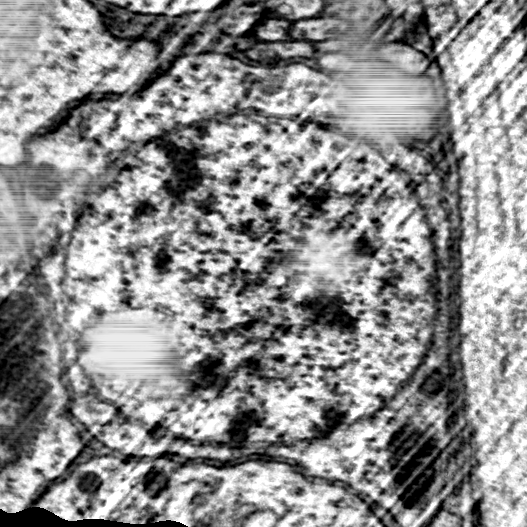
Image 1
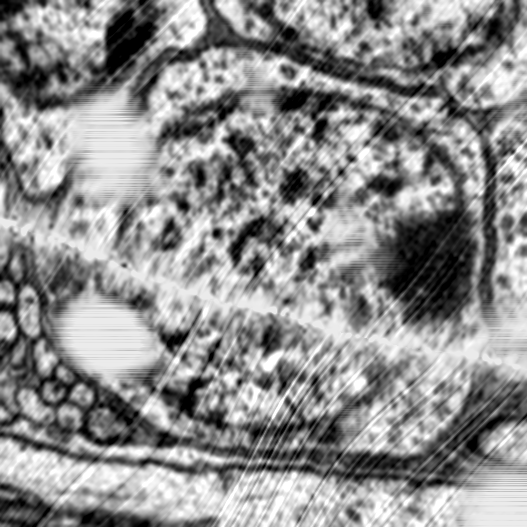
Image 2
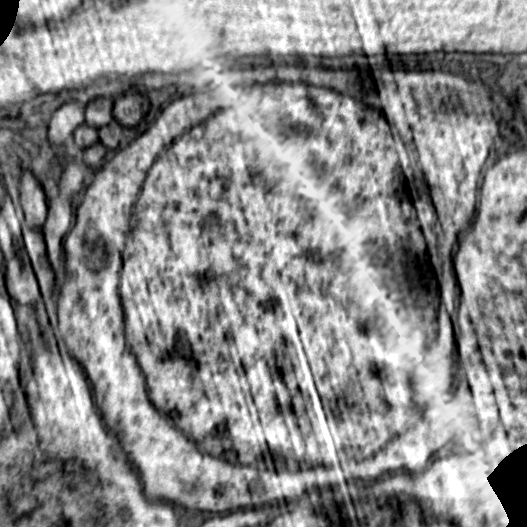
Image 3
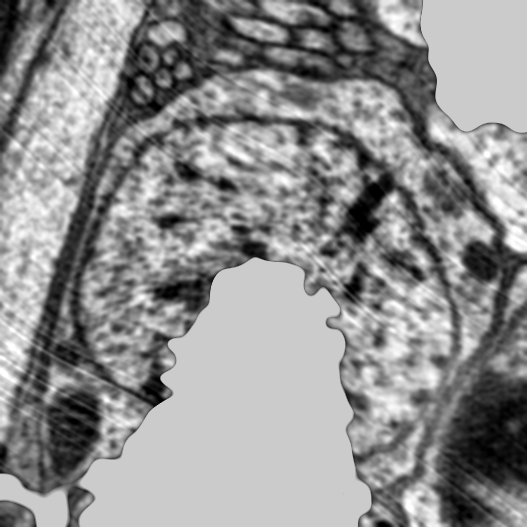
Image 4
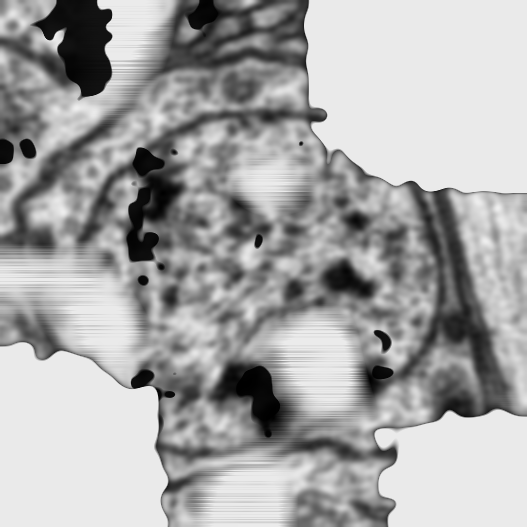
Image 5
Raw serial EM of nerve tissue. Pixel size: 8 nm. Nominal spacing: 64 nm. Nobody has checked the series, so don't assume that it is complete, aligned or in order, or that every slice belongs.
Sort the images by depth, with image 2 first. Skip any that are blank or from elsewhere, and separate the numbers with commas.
2, 3, 5, 1, 4

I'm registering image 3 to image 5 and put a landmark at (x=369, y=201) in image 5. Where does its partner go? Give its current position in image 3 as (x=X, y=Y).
(x=234, y=155)

